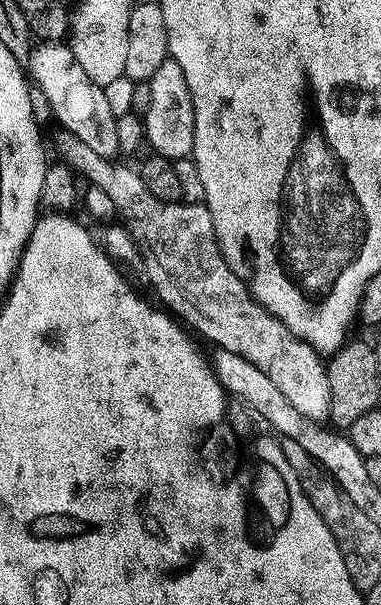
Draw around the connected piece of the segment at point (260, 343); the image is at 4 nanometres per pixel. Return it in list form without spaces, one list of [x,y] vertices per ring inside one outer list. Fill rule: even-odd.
[[[72,142],[70,146],[66,162],[80,176],[83,174],[90,186],[103,190],[111,198],[116,216],[140,247],[148,270],[150,290],[155,290],[154,298],[172,316],[178,317],[184,324],[191,323],[190,330],[196,336],[204,335],[209,342],[216,343],[219,351],[228,351],[237,357],[243,357],[245,361],[249,361],[249,365],[257,365],[257,369],[261,369],[261,373],[265,373],[265,377],[269,377],[269,381],[277,385],[277,390],[291,402],[297,413],[316,421],[326,420],[329,416],[329,381],[324,360],[305,340],[299,339],[284,323],[277,321],[273,313],[265,310],[251,295],[251,288],[241,281],[241,277],[237,277],[237,273],[233,273],[233,269],[229,269],[219,248],[209,209],[204,204],[157,201],[157,197],[153,197],[153,193],[145,189],[138,170],[117,167],[114,162],[93,153],[93,149],[89,149],[89,145],[84,143]]]

